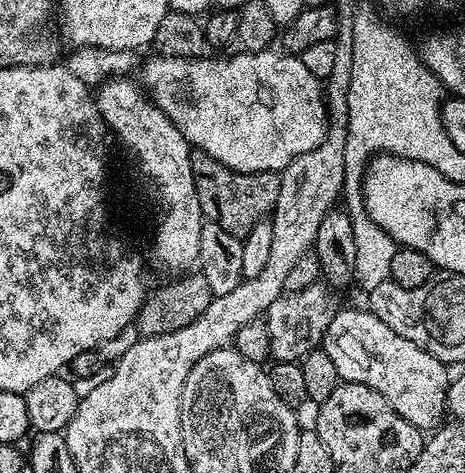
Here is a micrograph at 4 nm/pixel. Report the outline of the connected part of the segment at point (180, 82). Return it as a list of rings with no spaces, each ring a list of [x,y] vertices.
[[[271,48],[255,54],[230,54],[226,58],[153,57],[140,66],[140,85],[150,101],[174,121],[191,148],[202,150],[212,160],[236,172],[280,172],[296,156],[312,152],[312,148],[326,139],[328,119],[323,79],[312,76],[297,54]]]

